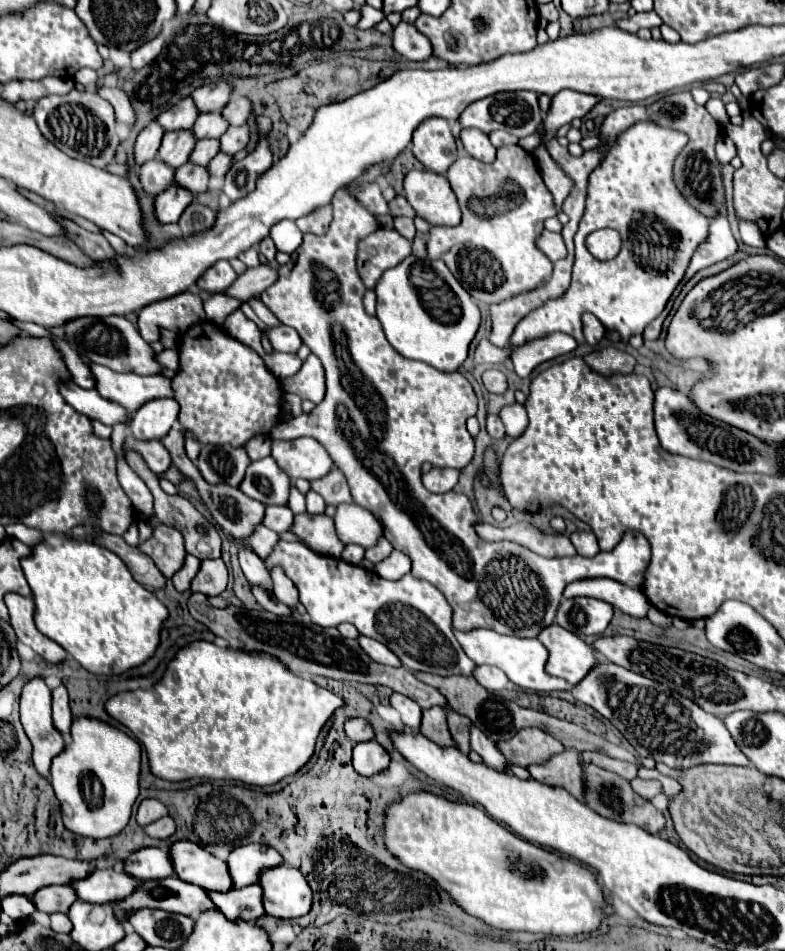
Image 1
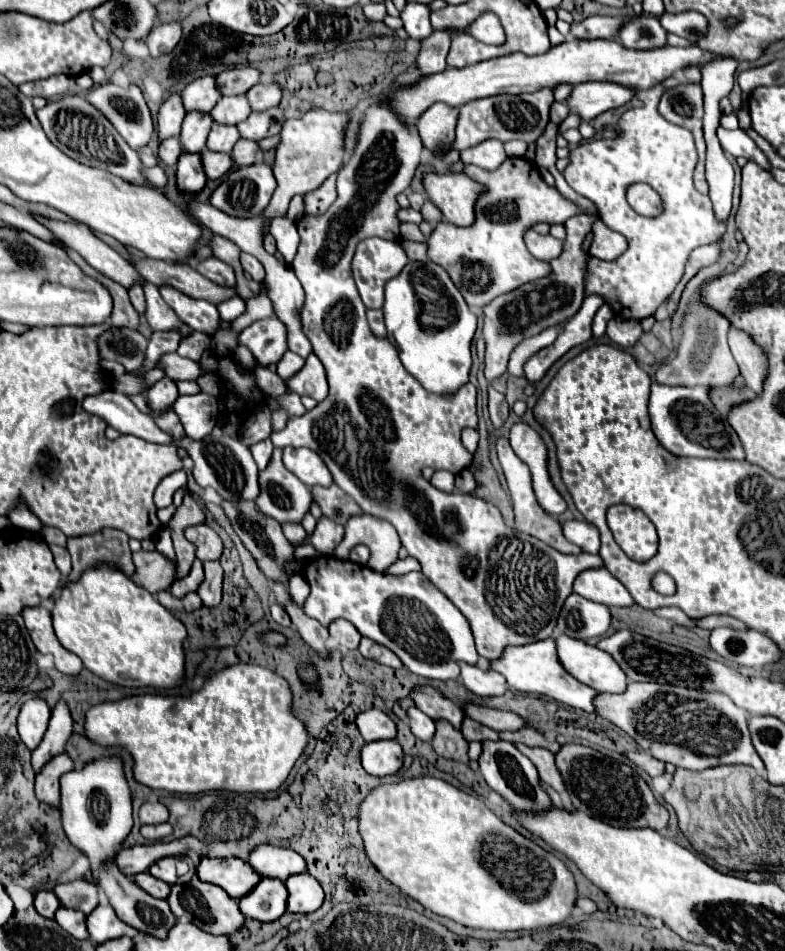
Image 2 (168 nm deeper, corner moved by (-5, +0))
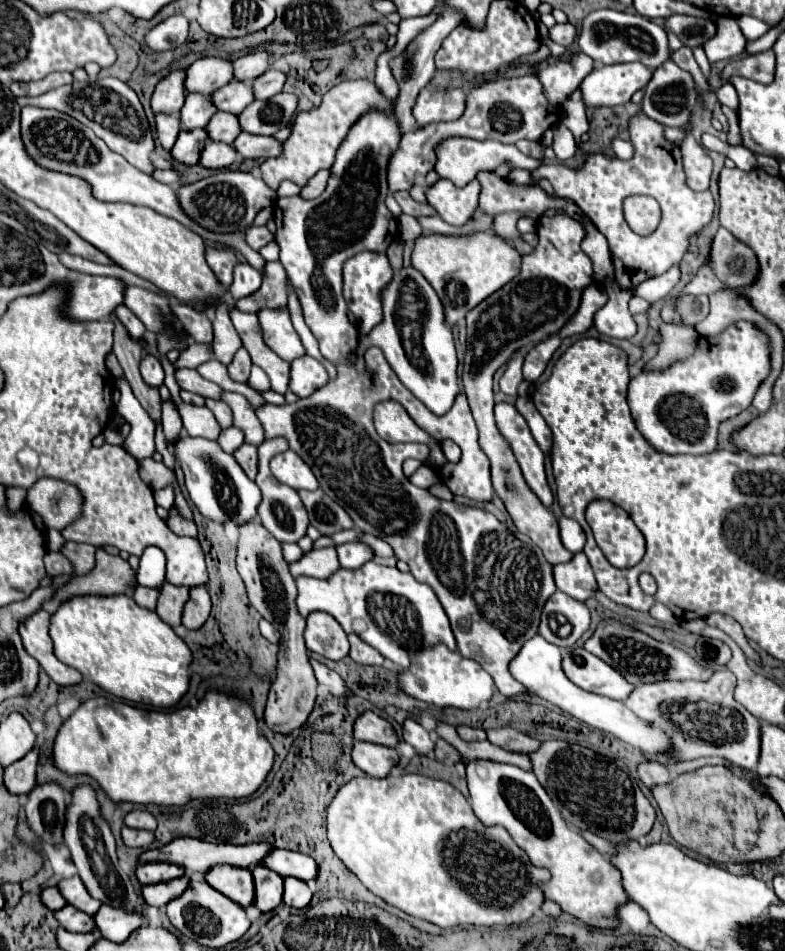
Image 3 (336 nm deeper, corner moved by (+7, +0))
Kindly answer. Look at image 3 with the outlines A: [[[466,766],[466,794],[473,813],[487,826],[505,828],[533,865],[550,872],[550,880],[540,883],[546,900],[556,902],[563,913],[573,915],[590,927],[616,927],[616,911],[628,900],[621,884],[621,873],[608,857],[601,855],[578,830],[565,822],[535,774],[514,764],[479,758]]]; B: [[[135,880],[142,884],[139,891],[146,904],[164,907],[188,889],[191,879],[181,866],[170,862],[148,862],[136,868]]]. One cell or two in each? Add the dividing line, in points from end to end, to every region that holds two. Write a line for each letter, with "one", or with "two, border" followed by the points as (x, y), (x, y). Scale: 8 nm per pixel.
A: one
B: two, border (186, 874), (167, 881), (142, 885)

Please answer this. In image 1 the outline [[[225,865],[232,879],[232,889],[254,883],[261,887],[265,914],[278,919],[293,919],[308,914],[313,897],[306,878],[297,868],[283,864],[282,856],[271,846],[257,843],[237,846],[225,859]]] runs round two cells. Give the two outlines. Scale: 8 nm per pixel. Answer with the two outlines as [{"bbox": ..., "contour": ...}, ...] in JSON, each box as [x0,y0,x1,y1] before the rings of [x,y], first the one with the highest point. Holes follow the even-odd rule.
[{"bbox":[225,843,283,889],"contour":[[[257,843],[237,846],[225,859],[229,877],[232,879],[232,889],[257,883],[261,869],[279,864],[283,864],[283,859],[277,850],[266,844]]]},{"bbox":[257,864,312,919],"contour":[[[279,864],[259,871],[257,885],[261,887],[265,914],[278,919],[290,919],[308,914],[312,906],[312,891],[300,870]]]}]

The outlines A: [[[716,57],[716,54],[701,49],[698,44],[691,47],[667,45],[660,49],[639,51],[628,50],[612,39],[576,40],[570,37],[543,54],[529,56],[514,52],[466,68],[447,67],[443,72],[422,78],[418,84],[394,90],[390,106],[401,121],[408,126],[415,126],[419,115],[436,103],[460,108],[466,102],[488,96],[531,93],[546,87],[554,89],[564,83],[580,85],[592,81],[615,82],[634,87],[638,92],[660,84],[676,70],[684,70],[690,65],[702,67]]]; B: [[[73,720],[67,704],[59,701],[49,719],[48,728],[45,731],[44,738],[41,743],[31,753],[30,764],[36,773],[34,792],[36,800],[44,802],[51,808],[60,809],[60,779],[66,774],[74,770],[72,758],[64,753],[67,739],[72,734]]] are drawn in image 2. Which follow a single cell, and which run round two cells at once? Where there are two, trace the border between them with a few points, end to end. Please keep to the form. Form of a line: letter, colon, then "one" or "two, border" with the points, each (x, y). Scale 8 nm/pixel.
A: one
B: two, border (63, 753), (61, 752), (54, 756), (36, 773)

